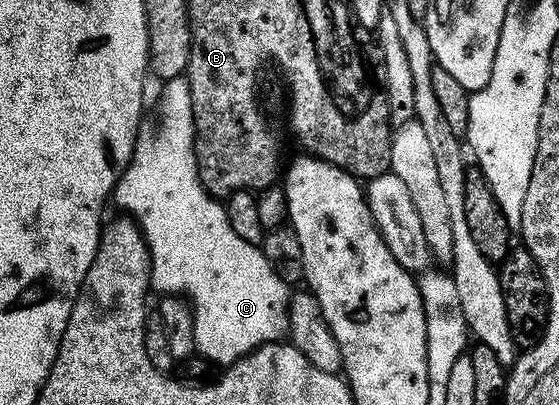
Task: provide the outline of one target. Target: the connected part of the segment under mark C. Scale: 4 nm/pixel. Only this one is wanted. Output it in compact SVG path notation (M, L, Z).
M184 77L171 78L164 83L165 86L161 90L161 107L158 108L157 126L158 130L154 132L150 138L142 137L138 141L134 152L133 161L121 173L121 179L117 182L116 188L113 190L111 198L115 203L118 202L122 206L124 213L132 217L133 221L141 227L141 232L145 236L145 243L149 245L149 281L152 289L158 290L158 295L184 295L193 313L194 322L194 344L196 353L202 354L209 362L218 362L218 367L224 368L233 362L237 362L243 355L249 354L257 349L258 346L267 344L268 342L282 341L289 332L289 299L291 290L287 283L282 280L278 274L271 268L271 264L263 256L260 246L253 246L247 240L243 240L235 232L235 228L231 228L231 224L227 220L227 212L224 205L214 195L205 191L205 186L201 182L200 176L197 174L197 157L195 156L195 148L193 147L193 113L191 112L191 96L189 95L189 83Z

